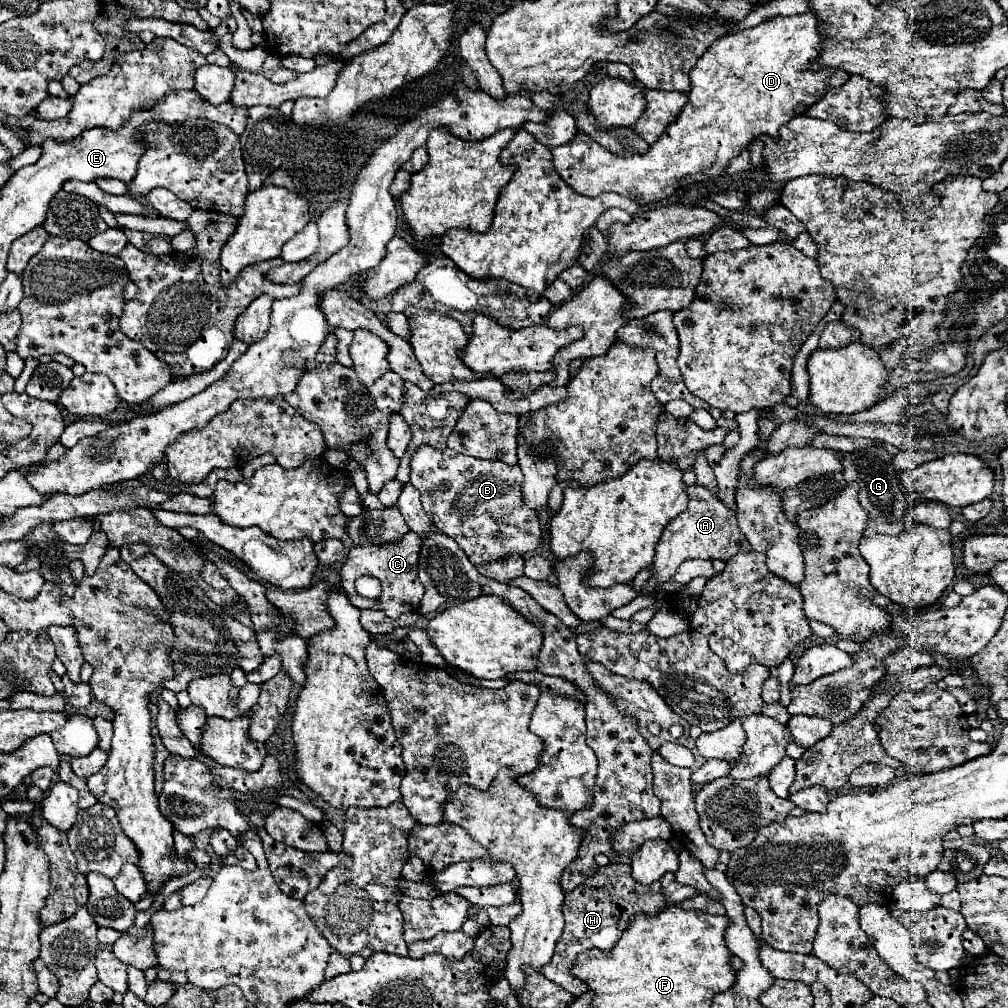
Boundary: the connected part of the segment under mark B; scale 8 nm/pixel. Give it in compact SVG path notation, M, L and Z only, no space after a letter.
M422 445L414 451L410 459L410 483L420 491L422 507L432 517L432 521L450 535L460 549L468 555L474 565L488 565L502 561L504 557L518 553L528 557L540 543L540 519L538 513L530 513L522 505L522 469L518 465L504 465L498 461L482 461L468 455L460 455L452 449L434 449Z

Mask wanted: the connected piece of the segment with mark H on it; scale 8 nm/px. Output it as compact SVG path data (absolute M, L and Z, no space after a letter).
M608 863L598 869L594 877L590 877L586 883L576 887L570 893L564 893L564 919L566 927L562 931L562 937L558 939L558 949L554 951L554 961L546 965L542 971L548 979L554 979L560 987L564 987L568 993L582 995L586 993L586 983L572 975L572 967L576 965L576 957L586 951L588 947L600 947L602 951L608 951L614 947L618 937L622 937L624 929L630 925L630 917L644 913L656 915L664 907L668 907L668 899L662 893L660 883L654 885L642 885L634 881L630 873L628 863Z

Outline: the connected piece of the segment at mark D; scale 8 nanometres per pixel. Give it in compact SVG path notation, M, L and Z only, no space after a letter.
M808 11L792 17L774 17L758 27L718 39L690 73L692 89L678 121L668 125L646 155L618 159L590 137L576 133L570 143L552 149L558 175L580 195L596 197L602 191L612 191L626 197L636 195L642 205L662 201L678 177L682 181L686 177L694 177L694 181L720 177L748 141L760 133L778 137L778 129L792 115L806 113L830 87L838 87L850 77L844 69L810 69L824 51L822 29L818 27L818 15Z

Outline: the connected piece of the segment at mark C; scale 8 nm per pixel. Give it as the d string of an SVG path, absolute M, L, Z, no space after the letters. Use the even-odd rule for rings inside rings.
M408 531L402 539L384 545L354 545L340 571L342 589L346 589L350 603L358 609L380 609L392 619L408 611L418 611L420 599L424 595L424 585L418 579L418 549L420 549L420 537L414 531ZM360 575L376 577L382 583L382 595L376 599L358 595L354 589L354 581Z

